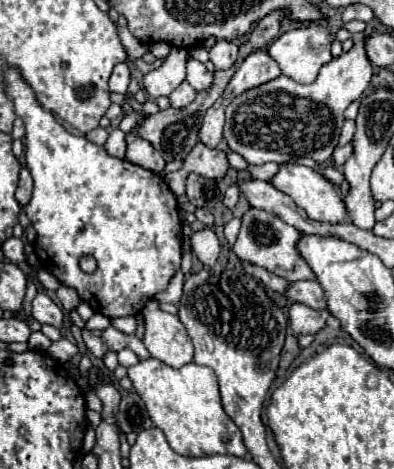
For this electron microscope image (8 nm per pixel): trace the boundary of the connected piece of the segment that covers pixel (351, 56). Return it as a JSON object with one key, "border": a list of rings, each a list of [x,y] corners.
{"border":[[[357,41],[349,53],[341,53],[323,65],[319,77],[311,85],[301,85],[281,75],[237,95],[225,109],[223,139],[231,151],[243,155],[243,159],[253,165],[269,161],[289,163],[301,157],[323,163],[337,147],[345,109],[365,93],[371,75],[373,69],[365,55],[363,41]]]}

